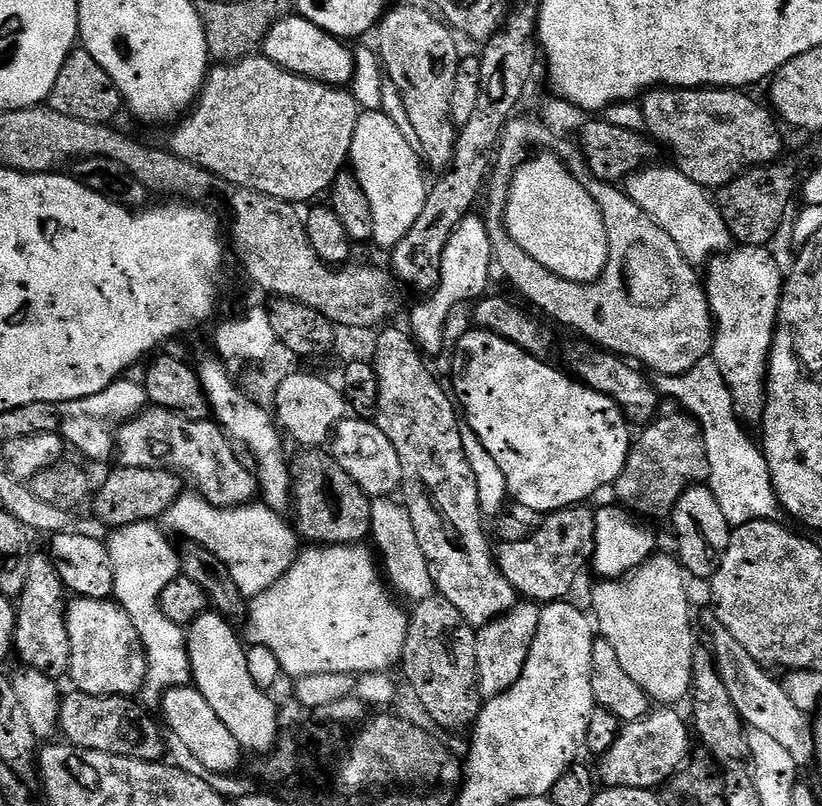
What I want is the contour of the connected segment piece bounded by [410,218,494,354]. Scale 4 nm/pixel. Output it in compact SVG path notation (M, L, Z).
M470 218L456 225L445 240L438 256L436 288L410 314L411 339L422 352L436 354L441 350L443 330L454 307L462 302L471 303L487 293L494 257L491 235L485 230L482 219Z

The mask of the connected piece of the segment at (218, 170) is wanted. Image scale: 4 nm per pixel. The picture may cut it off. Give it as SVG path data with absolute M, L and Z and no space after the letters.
M257 54L257 56L245 55L243 58L233 59L231 62L224 62L221 68L216 68L207 73L206 87L199 93L198 99L195 101L192 116L188 116L176 129L169 138L167 147L178 158L182 158L186 162L190 162L194 166L198 166L202 170L206 170L211 176L215 176L217 181L228 183L232 188L245 188L246 190L254 190L258 194L266 194L270 198L278 198L284 201L285 205L304 204L307 200L315 198L319 192L327 191L331 187L334 179L334 171L332 172L332 163L336 160L336 155L341 155L342 144L340 148L340 139L345 139L346 124L344 128L344 96L339 92L339 87L325 84L319 80L308 80L305 76L295 76L293 72L287 72L284 68L279 68L274 62L270 62L267 56Z

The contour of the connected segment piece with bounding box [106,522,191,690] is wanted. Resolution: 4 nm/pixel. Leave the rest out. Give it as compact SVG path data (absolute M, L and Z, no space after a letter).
M141 522L139 524L128 524L124 528L117 528L115 531L111 533L112 537L109 540L106 540L106 547L108 550L108 560L109 560L109 569L110 569L110 590L112 588L114 594L112 594L115 603L117 603L123 611L127 614L129 620L131 620L132 629L136 632L137 641L141 646L141 649L144 653L144 658L146 661L146 684L148 684L152 688L160 688L159 690L165 689L168 684L174 680L178 684L178 686L184 686L189 683L191 679L191 669L188 667L188 657L186 655L186 638L183 632L183 629L169 620L168 617L164 617L161 611L155 606L156 604L156 595L159 593L159 590L162 589L164 585L171 579L172 574L169 573L170 570L170 558L168 556L168 544L161 532L160 529L155 528L157 525L152 522Z

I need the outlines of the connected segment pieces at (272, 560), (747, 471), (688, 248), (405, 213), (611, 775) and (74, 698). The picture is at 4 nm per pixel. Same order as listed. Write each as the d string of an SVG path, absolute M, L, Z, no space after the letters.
M183 498L177 499L174 504L174 510L176 507L176 524L178 527L181 528L182 531L185 532L188 536L193 536L195 543L199 545L199 547L207 550L209 553L212 552L214 555L217 556L218 559L221 560L222 563L225 564L226 567L228 567L228 572L226 571L226 576L229 581L241 593L244 592L248 596L254 596L258 592L262 591L264 587L267 586L270 578L284 565L291 562L292 559L296 556L296 542L298 543L298 536L297 533L294 531L293 525L291 523L284 524L285 517L283 515L277 514L271 510L269 510L263 503L260 502L249 502L243 506L231 506L229 508L216 508L213 506L213 504L207 504L205 500L201 500L199 498L191 498L192 500L183 500Z
M692 382L686 388L682 400L687 413L700 429L706 487L718 502L728 524L736 527L756 520L777 521L782 509L772 484L772 476L768 472L767 460L759 445L750 440L736 418L733 390L726 389L722 399L715 400L718 394L712 388L695 386Z
M645 166L639 171L633 171L622 184L627 196L658 229L669 235L688 261L703 261L709 254L727 253L734 244L732 232L716 208L713 197L702 186L690 182L690 178L686 178L676 167L656 167Z
M361 111L360 117L356 120L356 125L351 125L350 140L352 136L352 145L347 145L346 156L352 159L350 165L351 171L355 173L361 190L365 194L366 202L370 206L370 214L373 216L373 226L381 232L388 232L388 240L392 246L399 245L400 241L409 235L408 223L414 220L414 212L412 216L412 208L408 205L408 196L404 191L412 184L412 156L408 153L409 137L400 132L390 117L379 111Z
M672 710L649 711L640 720L629 720L616 733L616 740L599 757L601 785L609 788L646 788L656 790L685 763L688 728Z
M69 691L69 696L59 701L56 724L65 741L75 748L98 750L115 756L135 760L160 762L165 759L164 740L156 728L140 713L140 708L126 696L91 696L85 692Z

